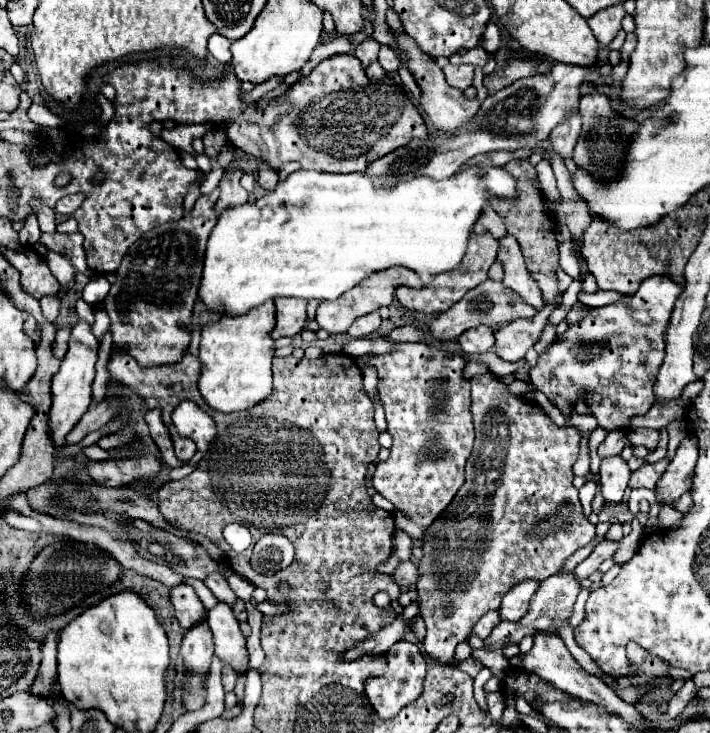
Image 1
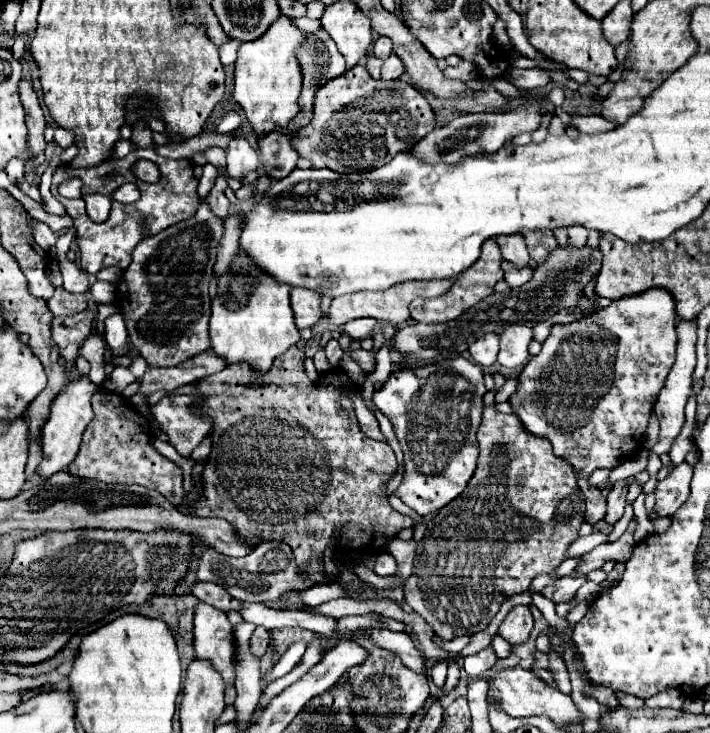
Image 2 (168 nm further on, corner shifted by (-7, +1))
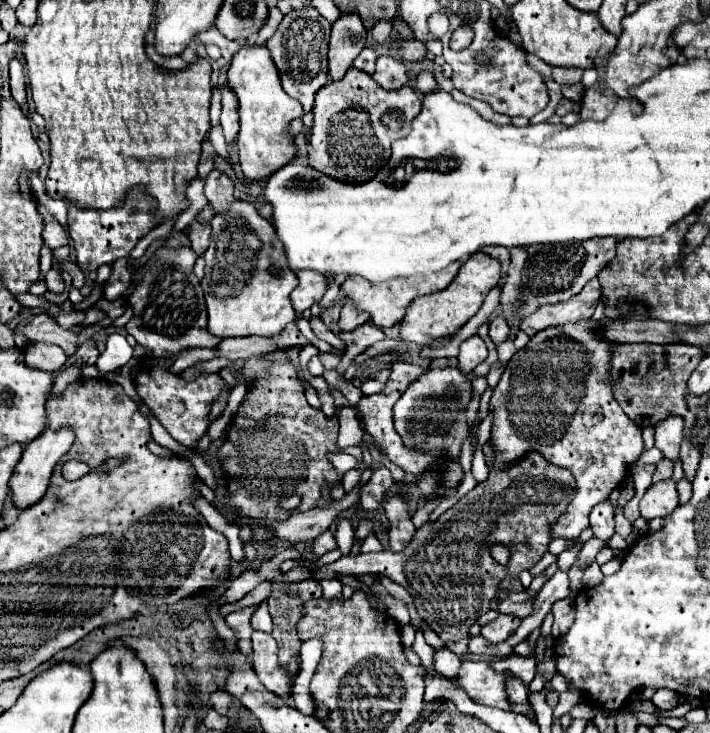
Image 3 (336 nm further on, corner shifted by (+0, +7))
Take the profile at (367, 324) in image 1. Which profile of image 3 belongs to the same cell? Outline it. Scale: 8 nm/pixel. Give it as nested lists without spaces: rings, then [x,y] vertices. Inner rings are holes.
[[[347,301],[341,309],[341,317],[339,317],[339,329],[341,331],[351,331],[363,323],[367,323],[371,319],[371,315],[367,311],[357,309],[351,301]]]

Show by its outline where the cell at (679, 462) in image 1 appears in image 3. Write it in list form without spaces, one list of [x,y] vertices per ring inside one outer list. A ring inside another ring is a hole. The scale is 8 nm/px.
[[[667,479],[667,481],[651,485],[645,491],[645,495],[639,503],[639,511],[645,521],[651,521],[655,517],[667,517],[669,513],[673,513],[673,509],[677,505],[679,505],[679,499],[677,499],[675,483],[671,479]]]

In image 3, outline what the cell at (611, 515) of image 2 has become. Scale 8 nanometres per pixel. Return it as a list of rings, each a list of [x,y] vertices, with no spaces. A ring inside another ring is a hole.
[[[609,501],[595,505],[591,513],[591,529],[593,529],[593,535],[601,541],[609,541],[613,537],[615,523],[613,523],[613,507]]]

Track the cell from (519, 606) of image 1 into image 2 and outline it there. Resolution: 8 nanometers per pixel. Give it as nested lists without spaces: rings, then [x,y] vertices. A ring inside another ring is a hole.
[[[516,605],[512,607],[512,611],[506,615],[506,619],[502,621],[498,633],[510,643],[510,645],[518,645],[524,643],[532,631],[534,619],[532,619],[532,611],[528,605]]]

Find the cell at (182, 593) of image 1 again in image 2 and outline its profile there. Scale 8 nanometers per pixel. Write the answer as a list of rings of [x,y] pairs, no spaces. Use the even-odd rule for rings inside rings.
[[[202,601],[196,605],[196,611],[194,611],[194,651],[202,659],[212,659],[212,665],[224,675],[226,685],[234,683],[232,679],[232,625],[224,611],[212,605],[206,605]]]

